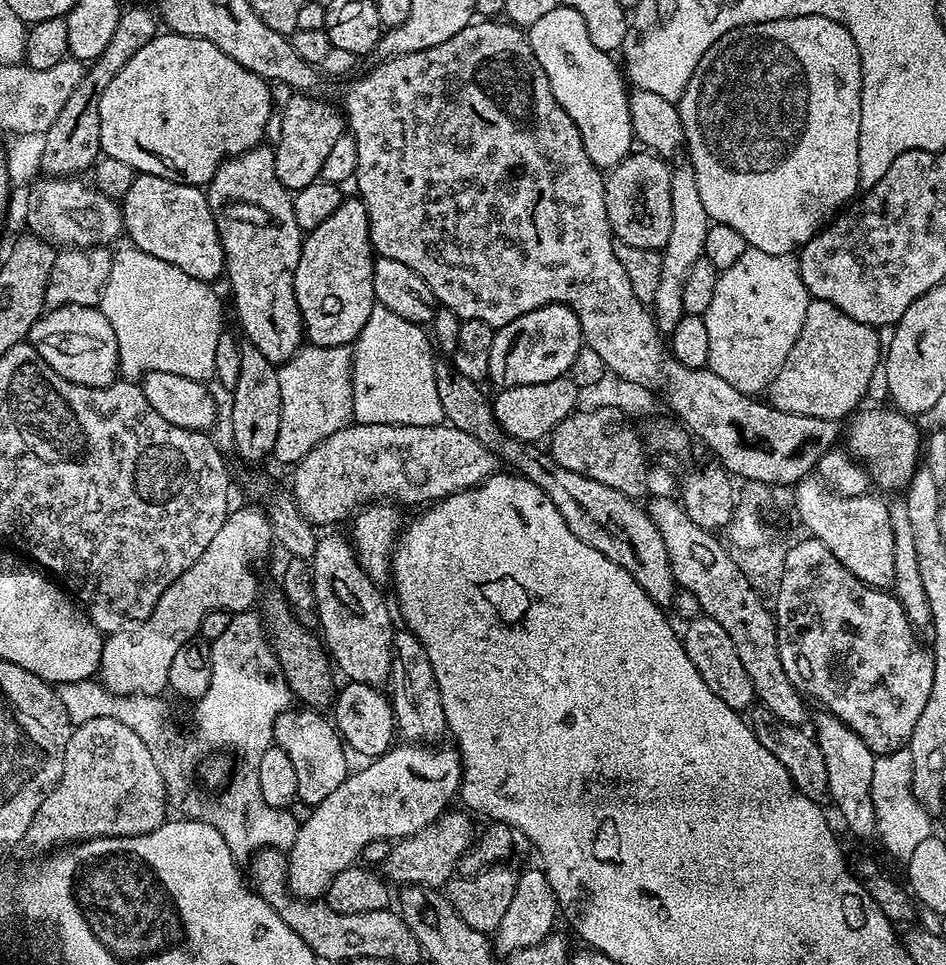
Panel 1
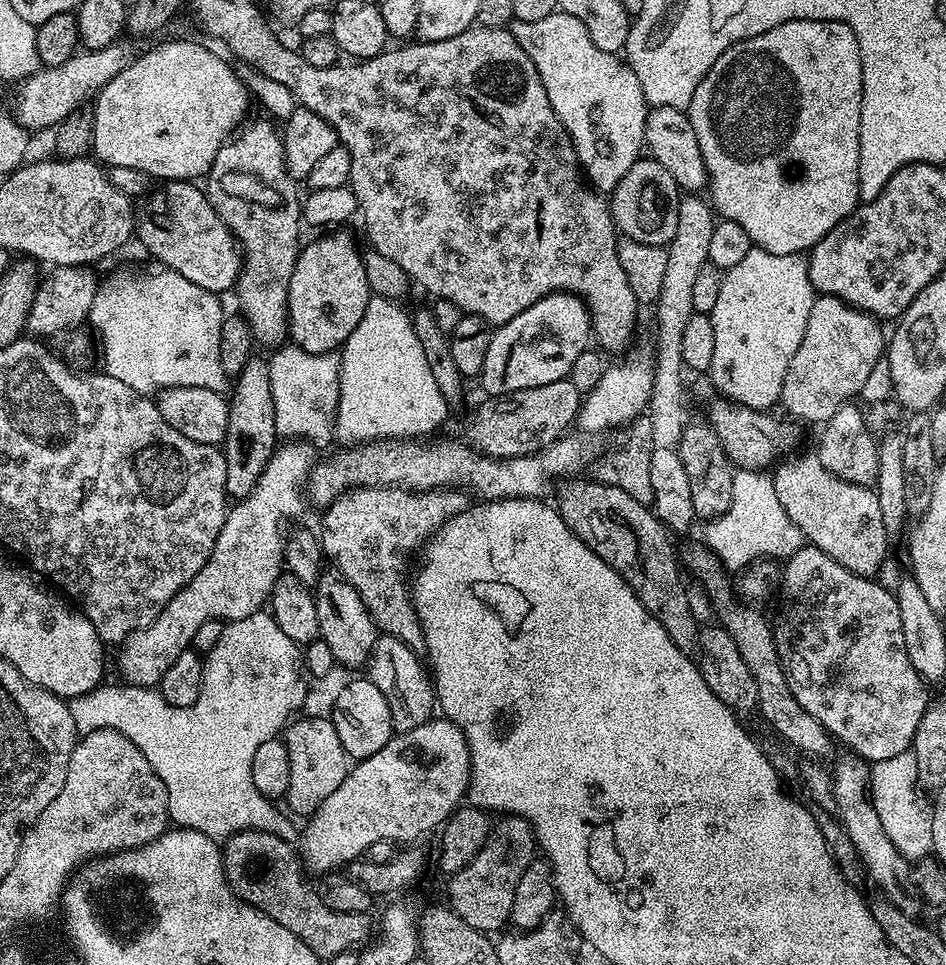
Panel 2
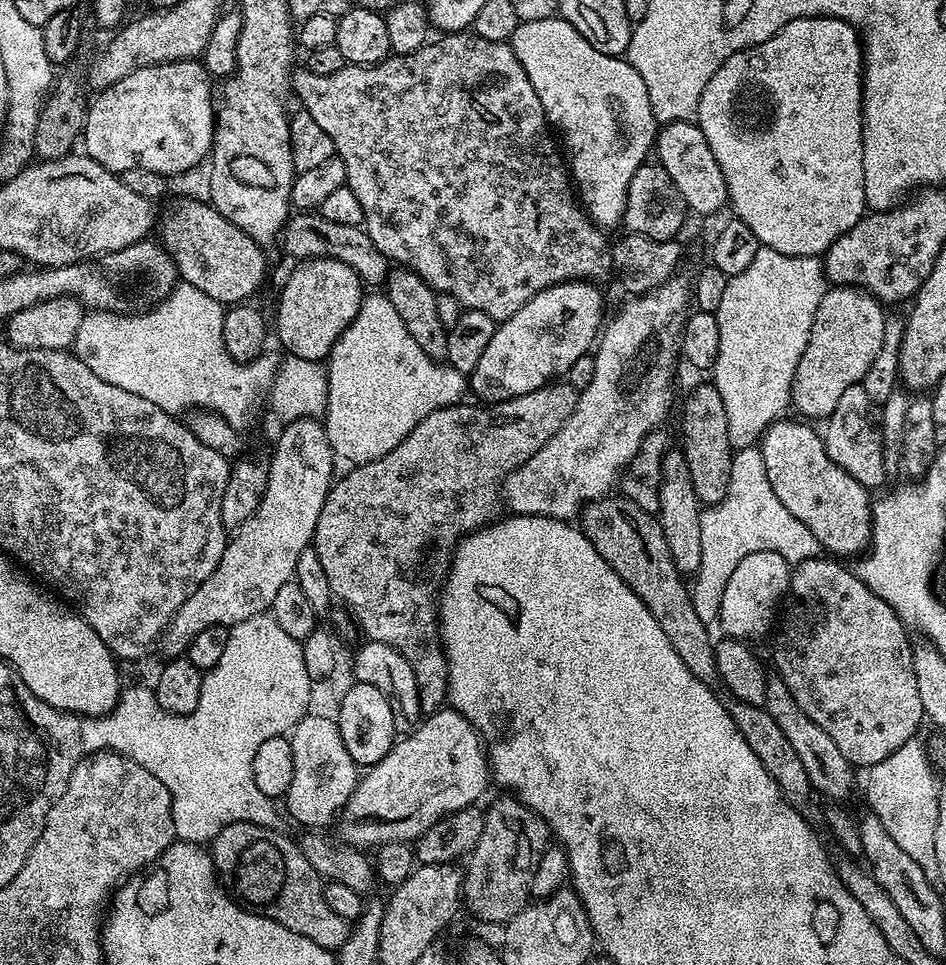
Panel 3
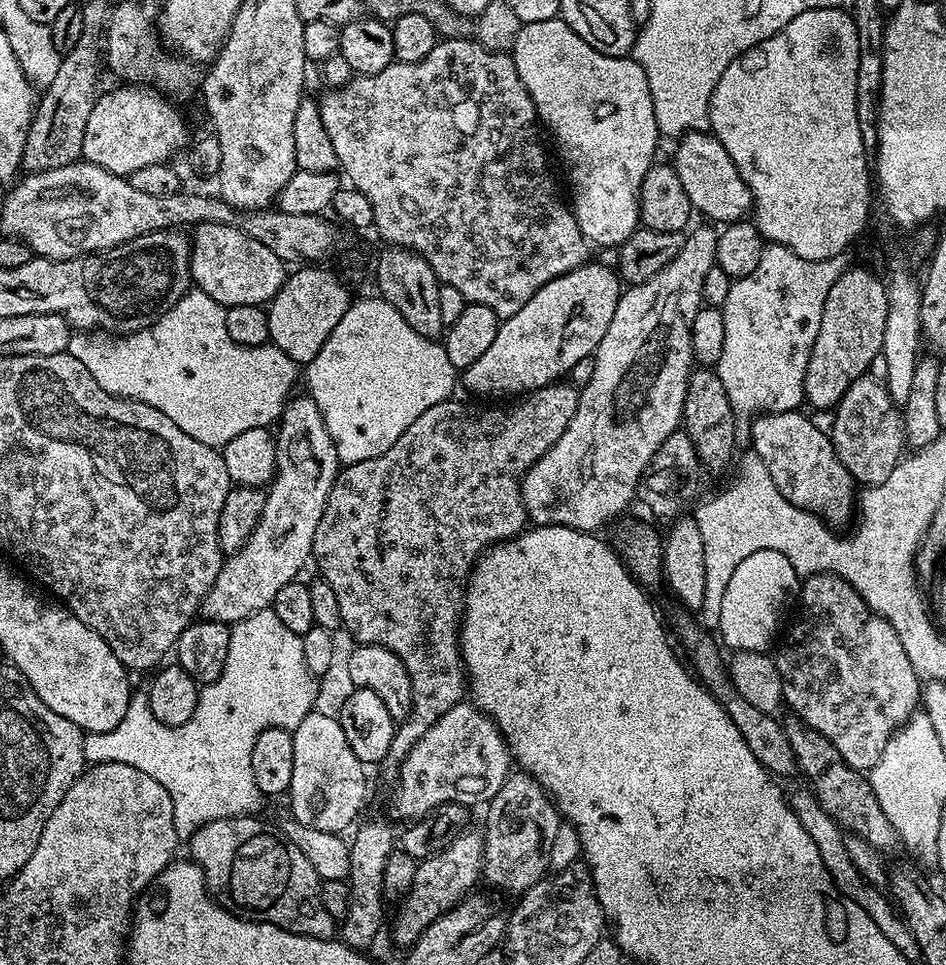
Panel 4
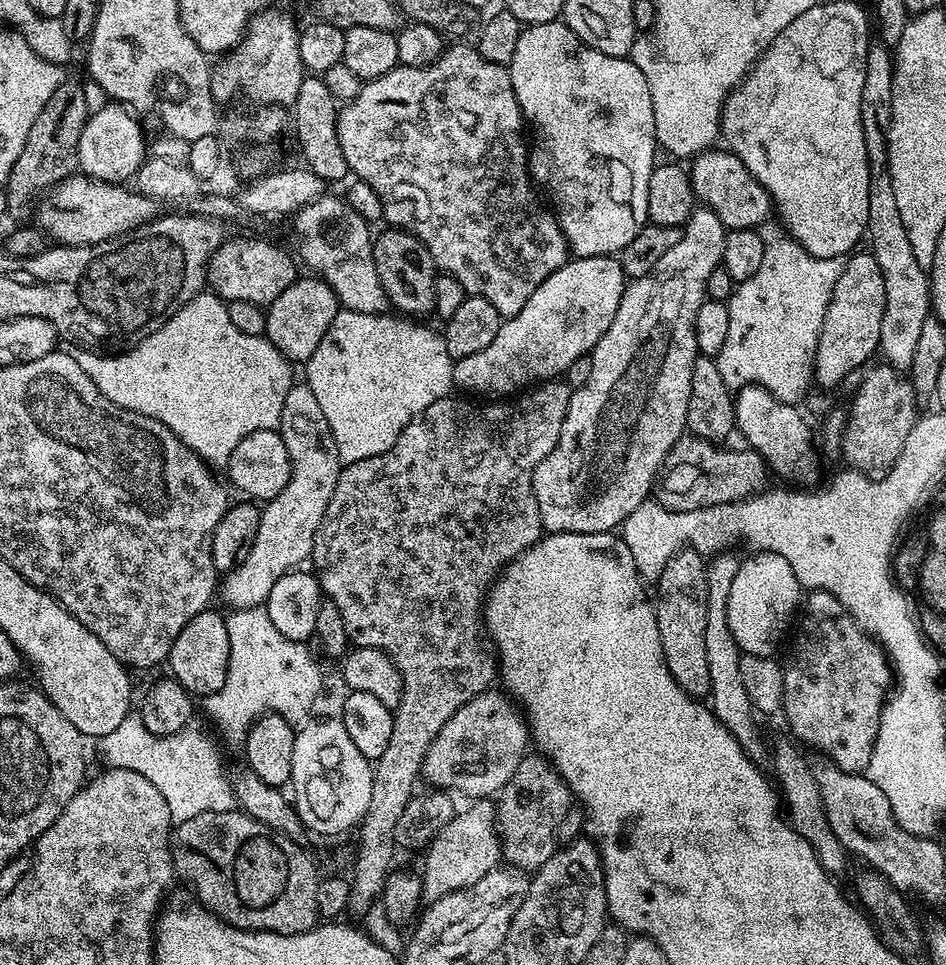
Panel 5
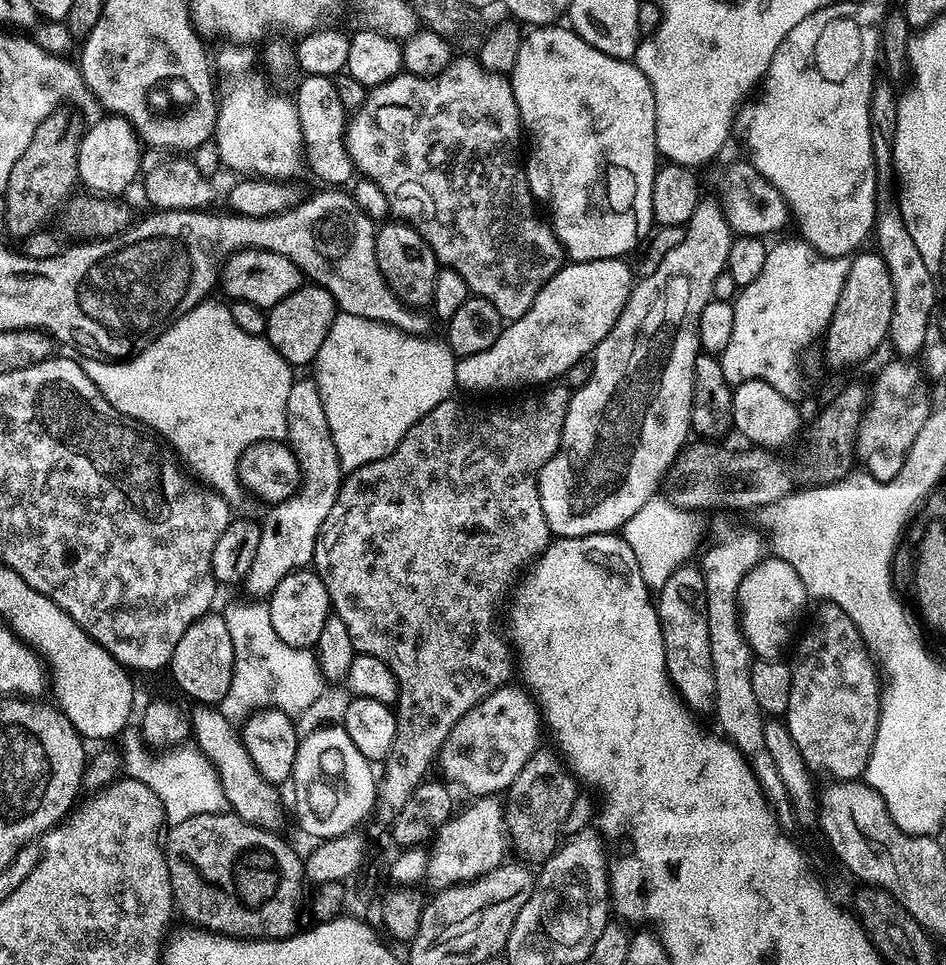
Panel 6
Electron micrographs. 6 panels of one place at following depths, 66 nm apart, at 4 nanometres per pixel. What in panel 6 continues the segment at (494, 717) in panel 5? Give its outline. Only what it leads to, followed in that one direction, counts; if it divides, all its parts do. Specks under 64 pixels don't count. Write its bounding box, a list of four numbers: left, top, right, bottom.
[439,687,542,797]

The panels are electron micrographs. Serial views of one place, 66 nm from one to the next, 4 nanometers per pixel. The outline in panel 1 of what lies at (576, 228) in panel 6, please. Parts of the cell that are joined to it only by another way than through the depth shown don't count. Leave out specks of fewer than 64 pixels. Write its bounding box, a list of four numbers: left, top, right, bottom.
[526,6,634,170]

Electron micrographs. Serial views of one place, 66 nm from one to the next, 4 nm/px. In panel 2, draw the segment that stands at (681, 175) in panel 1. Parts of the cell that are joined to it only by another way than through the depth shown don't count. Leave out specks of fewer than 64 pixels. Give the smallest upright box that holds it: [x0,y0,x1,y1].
[646,194,717,446]

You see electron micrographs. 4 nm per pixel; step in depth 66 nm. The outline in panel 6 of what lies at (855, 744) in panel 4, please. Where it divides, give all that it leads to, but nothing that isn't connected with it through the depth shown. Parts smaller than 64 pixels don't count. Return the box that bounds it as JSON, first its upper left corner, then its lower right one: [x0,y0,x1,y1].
[786,606,881,780]

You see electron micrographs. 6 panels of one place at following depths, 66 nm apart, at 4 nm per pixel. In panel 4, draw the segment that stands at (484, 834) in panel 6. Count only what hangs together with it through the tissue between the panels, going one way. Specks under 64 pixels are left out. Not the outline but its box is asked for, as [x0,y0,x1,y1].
[392,831,484,946]

